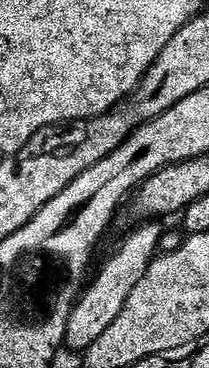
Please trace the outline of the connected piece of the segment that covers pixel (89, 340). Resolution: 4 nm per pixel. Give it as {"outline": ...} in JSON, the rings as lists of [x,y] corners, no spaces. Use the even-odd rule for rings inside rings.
{"outline":[[[144,223],[133,233],[128,233],[120,241],[120,246],[105,259],[96,273],[96,278],[87,282],[86,288],[76,299],[76,306],[70,311],[70,319],[66,323],[66,335],[64,345],[77,351],[86,351],[122,315],[122,307],[126,307],[126,299],[130,299],[130,291],[138,287],[142,275],[152,265],[158,256],[162,229],[159,224]]]}

